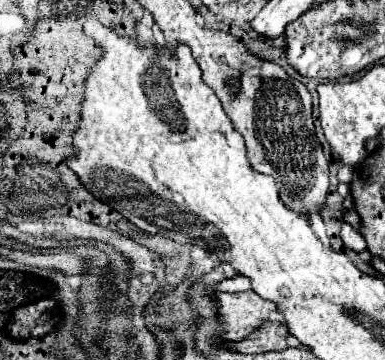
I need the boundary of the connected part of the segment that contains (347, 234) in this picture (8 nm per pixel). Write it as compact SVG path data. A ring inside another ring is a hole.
M343 222L341 240L343 240L343 244L345 244L347 248L351 248L351 250L355 250L355 252L363 252L363 250L365 250L365 240L363 240L363 236L361 236L357 230L353 230L347 222Z

